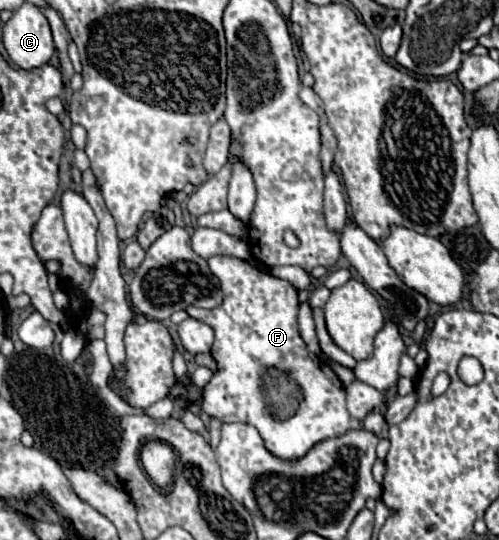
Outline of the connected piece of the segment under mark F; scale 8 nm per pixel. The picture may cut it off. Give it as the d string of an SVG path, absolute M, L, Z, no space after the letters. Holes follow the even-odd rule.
M214 255L208 259L208 265L220 281L224 301L214 309L186 309L190 317L214 329L214 345L210 353L218 369L204 387L204 413L216 417L220 423L254 425L264 439L266 449L284 461L298 461L298 457L304 457L318 445L318 441L324 441L326 437L342 437L350 429L358 429L360 421L350 417L346 409L346 393L340 379L326 363L320 363L316 355L308 353L306 343L298 333L296 315L300 301L296 287L238 257ZM266 367L276 367L276 371L264 373L260 383L260 373ZM278 369L288 369L290 375ZM262 393L274 419L268 415L268 405Z

